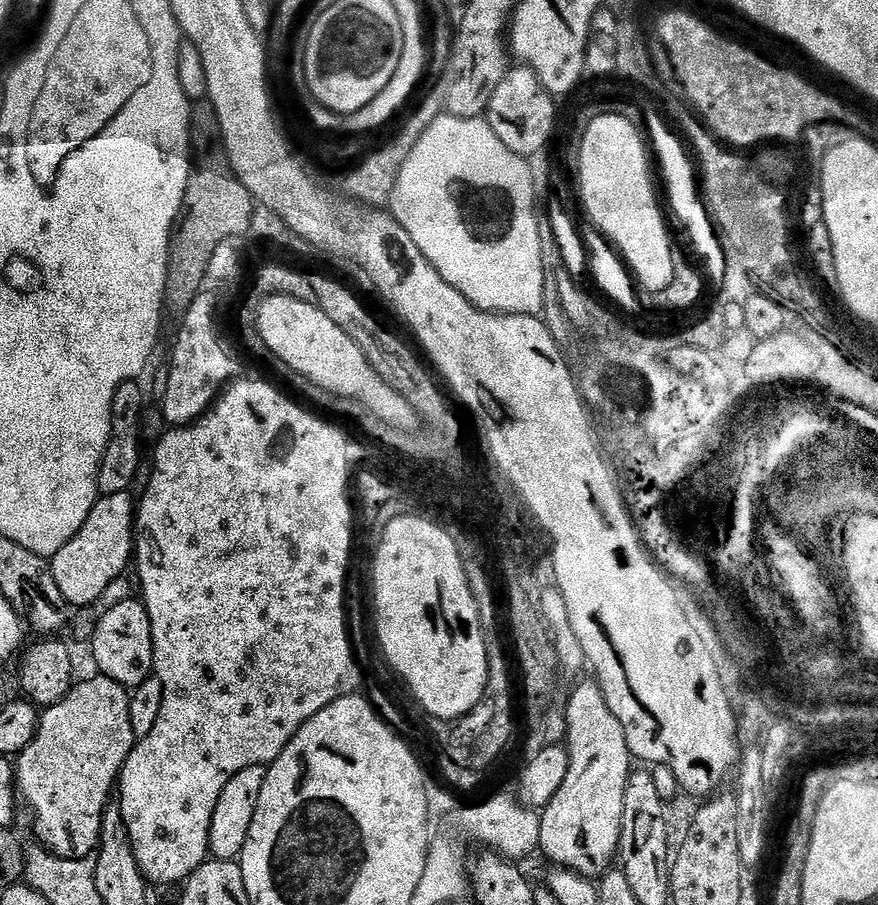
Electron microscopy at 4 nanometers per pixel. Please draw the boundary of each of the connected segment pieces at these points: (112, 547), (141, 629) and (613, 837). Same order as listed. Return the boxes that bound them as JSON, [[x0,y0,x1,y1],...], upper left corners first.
[[50,491,138,610],[90,599,154,690],[539,678,634,878]]

